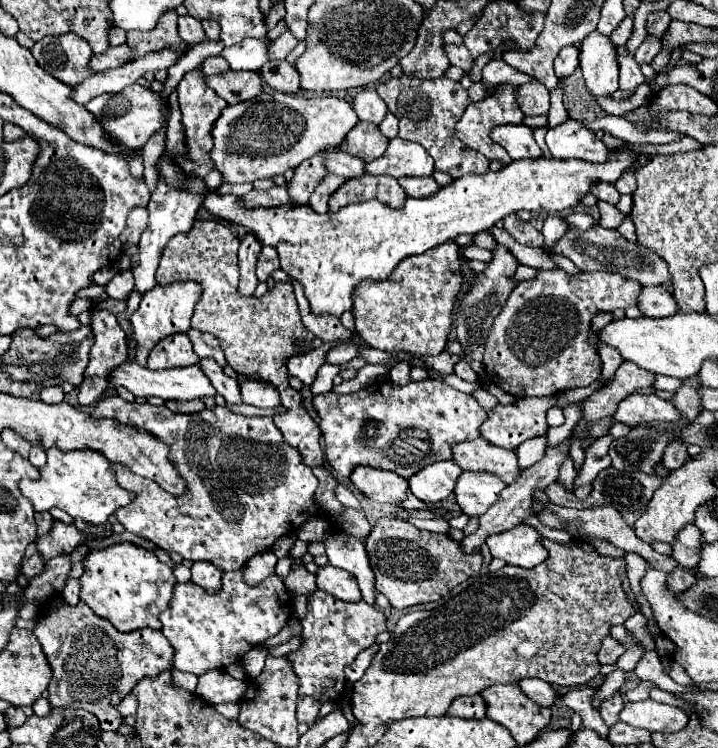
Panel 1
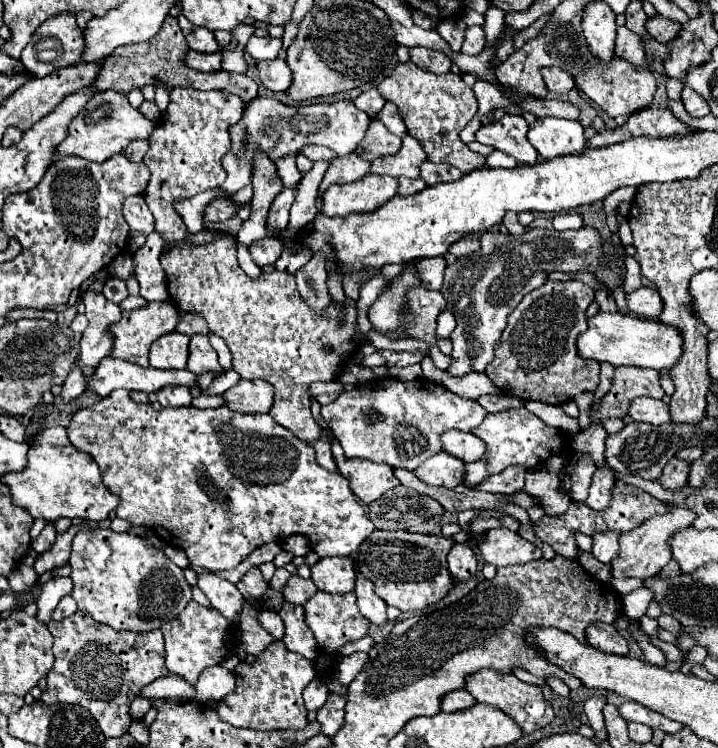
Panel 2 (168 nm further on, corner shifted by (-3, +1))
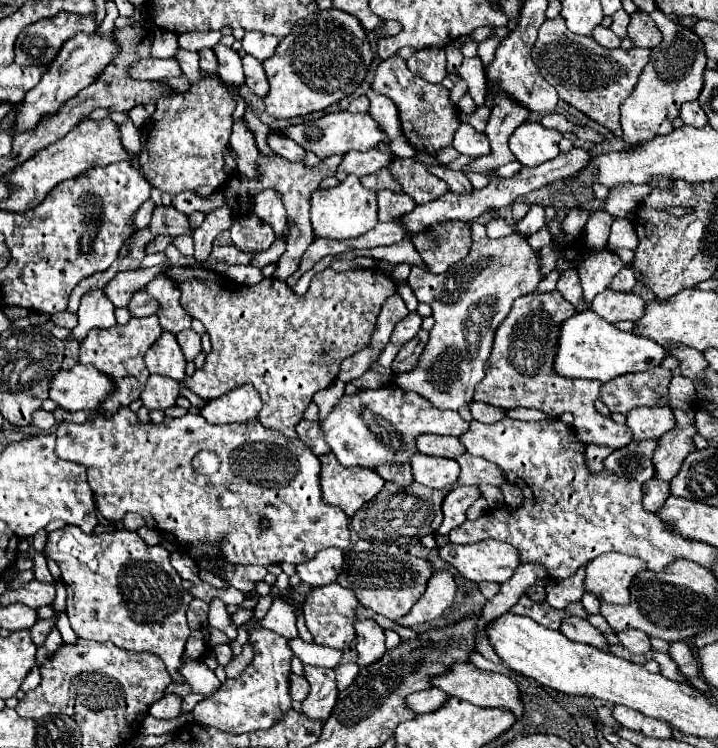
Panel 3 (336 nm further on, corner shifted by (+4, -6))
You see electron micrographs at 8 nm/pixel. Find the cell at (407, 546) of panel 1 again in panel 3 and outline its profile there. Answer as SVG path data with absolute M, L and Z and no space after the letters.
M357 541L343 559L343 573L339 575L337 583L351 589L363 607L373 609L387 619L399 619L407 615L411 607L419 601L429 577L431 569L425 559L413 557L397 545Z

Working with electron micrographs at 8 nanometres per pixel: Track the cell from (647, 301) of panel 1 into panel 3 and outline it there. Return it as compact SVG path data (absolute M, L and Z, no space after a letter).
M605 289L593 299L591 311L595 311L599 317L603 317L609 323L635 321L643 315L645 301L635 293L615 293Z

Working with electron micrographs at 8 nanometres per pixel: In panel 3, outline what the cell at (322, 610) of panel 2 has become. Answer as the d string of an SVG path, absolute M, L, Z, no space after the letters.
M339 583L333 585L323 585L313 589L303 605L303 615L307 621L309 631L313 633L313 639L317 645L325 647L335 647L343 649L349 647L351 641L355 639L355 607L359 607L359 601L349 589L343 589Z

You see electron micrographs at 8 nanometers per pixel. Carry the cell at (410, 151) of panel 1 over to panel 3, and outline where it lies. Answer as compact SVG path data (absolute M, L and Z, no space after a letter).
M383 169L379 175L365 175L361 177L361 185L371 189L371 191L381 191L381 189L389 189L389 191L401 191L401 185L391 177L391 173L387 169Z

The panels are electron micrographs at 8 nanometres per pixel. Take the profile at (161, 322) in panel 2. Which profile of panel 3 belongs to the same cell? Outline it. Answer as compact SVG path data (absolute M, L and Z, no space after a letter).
M157 315L151 317L131 317L127 325L115 325L109 329L91 329L91 333L81 341L79 345L79 363L83 365L93 365L95 369L99 369L101 373L105 373L107 377L111 377L113 381L113 391L109 393L109 397L93 411L73 411L73 413L57 413L57 409L53 411L55 415L55 423L85 423L89 419L95 419L99 413L103 413L105 417L115 415L115 409L119 409L119 405L129 405L131 401L139 399L147 379L149 379L149 371L143 363L143 357L147 353L147 349L153 345L155 339L159 339L161 335L161 325Z

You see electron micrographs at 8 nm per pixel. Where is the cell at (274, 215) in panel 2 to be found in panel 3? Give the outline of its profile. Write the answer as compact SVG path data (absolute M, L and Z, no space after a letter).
M251 213L249 217L237 217L233 221L231 239L237 249L243 249L245 253L259 253L271 247L275 235L269 225Z

